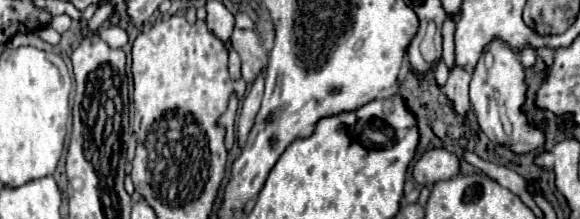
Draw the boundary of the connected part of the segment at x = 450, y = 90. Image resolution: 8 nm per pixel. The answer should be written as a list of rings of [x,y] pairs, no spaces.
[[[454,67],[450,71],[450,77],[448,77],[448,83],[444,87],[444,93],[446,97],[452,101],[454,105],[454,111],[462,117],[468,115],[470,111],[470,101],[468,101],[468,85],[470,85],[470,77],[472,73],[470,71],[464,71],[460,67]]]

